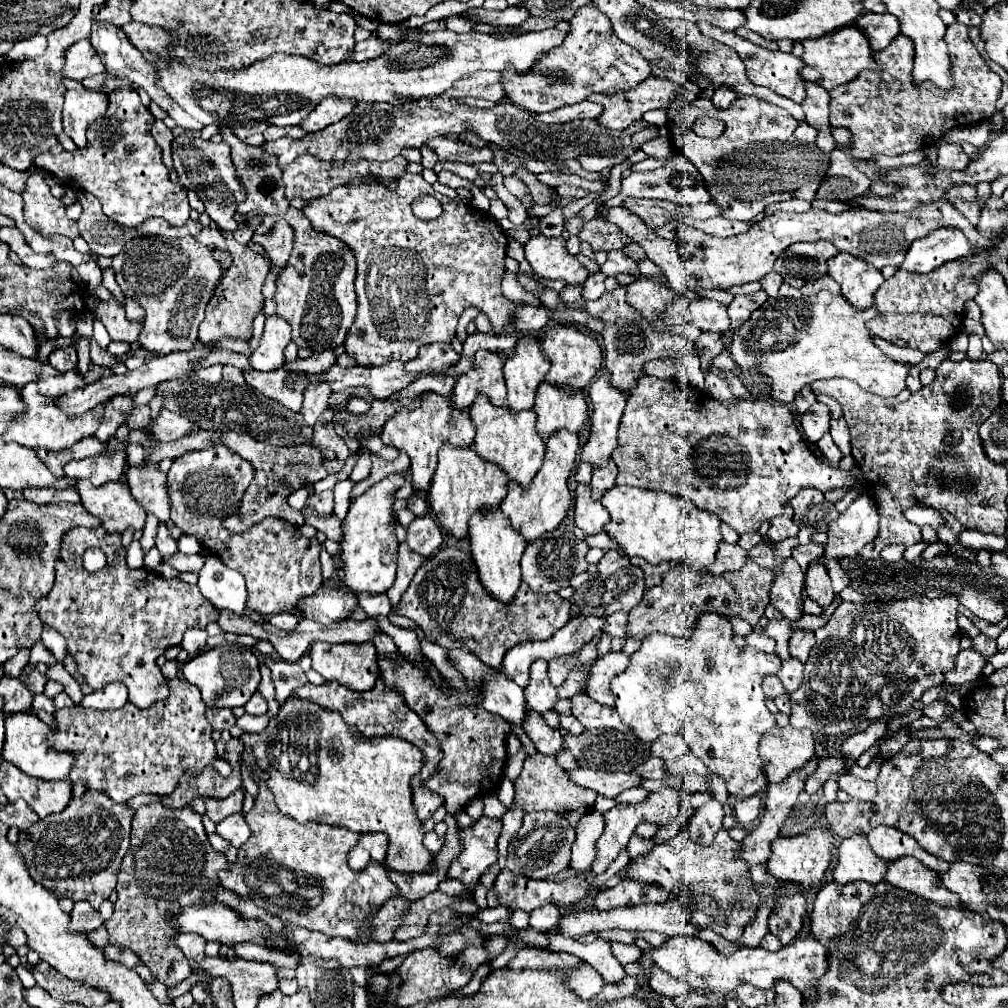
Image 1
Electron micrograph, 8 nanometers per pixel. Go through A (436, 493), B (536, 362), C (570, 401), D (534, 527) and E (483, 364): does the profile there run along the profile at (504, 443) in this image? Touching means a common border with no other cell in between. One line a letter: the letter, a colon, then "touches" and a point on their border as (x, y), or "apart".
A: touches (491, 462)
B: touches (518, 411)
C: touches (536, 426)
D: touches (535, 473)
E: touches (488, 399)

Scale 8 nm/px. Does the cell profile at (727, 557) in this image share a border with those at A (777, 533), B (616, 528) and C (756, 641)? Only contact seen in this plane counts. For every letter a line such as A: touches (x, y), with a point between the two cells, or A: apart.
A: apart
B: touches (715, 554)
C: apart

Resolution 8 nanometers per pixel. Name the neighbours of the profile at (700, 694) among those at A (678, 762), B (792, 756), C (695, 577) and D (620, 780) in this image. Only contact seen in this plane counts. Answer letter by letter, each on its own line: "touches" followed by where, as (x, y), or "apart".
A: touches (676, 735)
B: touches (761, 757)
C: touches (692, 632)
D: apart

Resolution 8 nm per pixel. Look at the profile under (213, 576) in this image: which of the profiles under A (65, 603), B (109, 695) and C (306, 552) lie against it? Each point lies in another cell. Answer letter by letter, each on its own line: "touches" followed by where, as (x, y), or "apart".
A: touches (207, 599)
B: apart
C: touches (236, 571)

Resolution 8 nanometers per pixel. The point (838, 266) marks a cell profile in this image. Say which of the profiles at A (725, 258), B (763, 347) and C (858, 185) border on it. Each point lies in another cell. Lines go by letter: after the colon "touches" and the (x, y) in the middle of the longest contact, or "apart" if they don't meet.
A: touches (860, 258)
B: touches (852, 306)
C: apart

